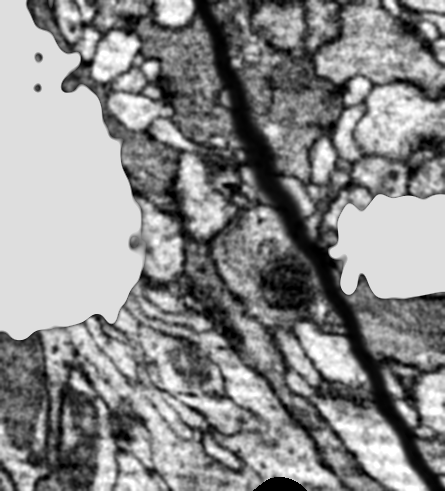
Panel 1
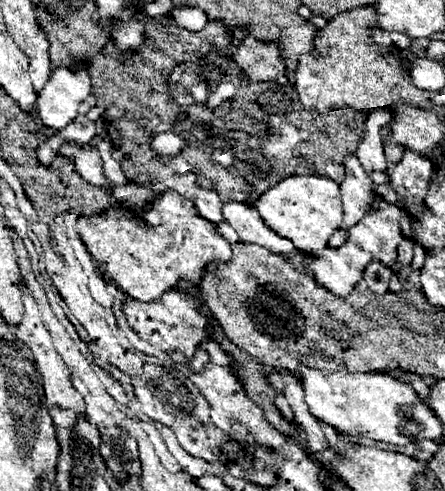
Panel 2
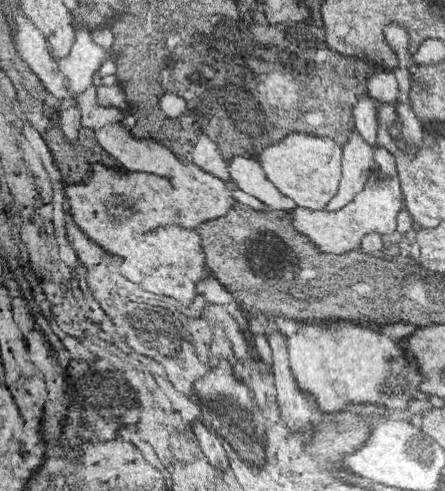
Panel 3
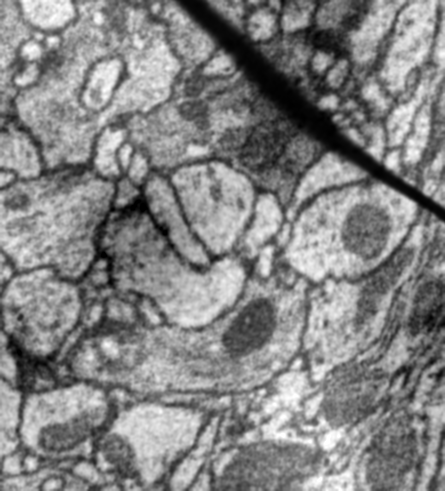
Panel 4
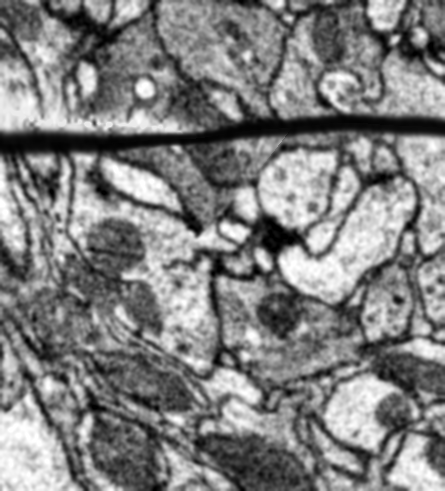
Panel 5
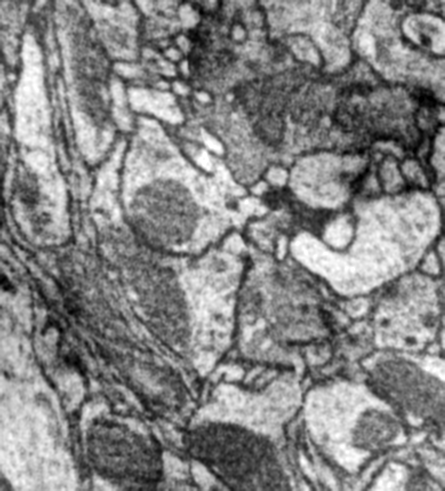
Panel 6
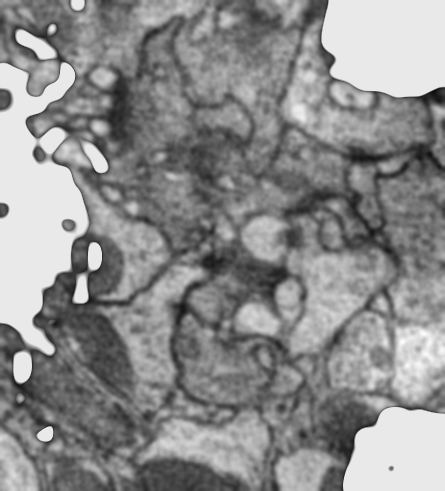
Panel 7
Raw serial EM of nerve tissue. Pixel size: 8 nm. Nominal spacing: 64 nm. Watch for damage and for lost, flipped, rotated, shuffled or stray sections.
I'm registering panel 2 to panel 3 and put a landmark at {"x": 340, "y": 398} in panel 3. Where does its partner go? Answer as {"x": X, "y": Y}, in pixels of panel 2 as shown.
{"x": 356, "y": 441}

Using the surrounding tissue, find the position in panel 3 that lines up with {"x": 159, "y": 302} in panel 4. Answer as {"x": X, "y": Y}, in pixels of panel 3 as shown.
{"x": 359, "y": 242}

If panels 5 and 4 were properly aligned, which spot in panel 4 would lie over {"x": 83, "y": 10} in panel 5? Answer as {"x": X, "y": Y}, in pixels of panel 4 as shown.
{"x": 314, "y": 8}

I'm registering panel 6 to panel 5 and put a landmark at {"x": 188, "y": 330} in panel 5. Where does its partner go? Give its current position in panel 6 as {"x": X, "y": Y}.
{"x": 206, "y": 326}

